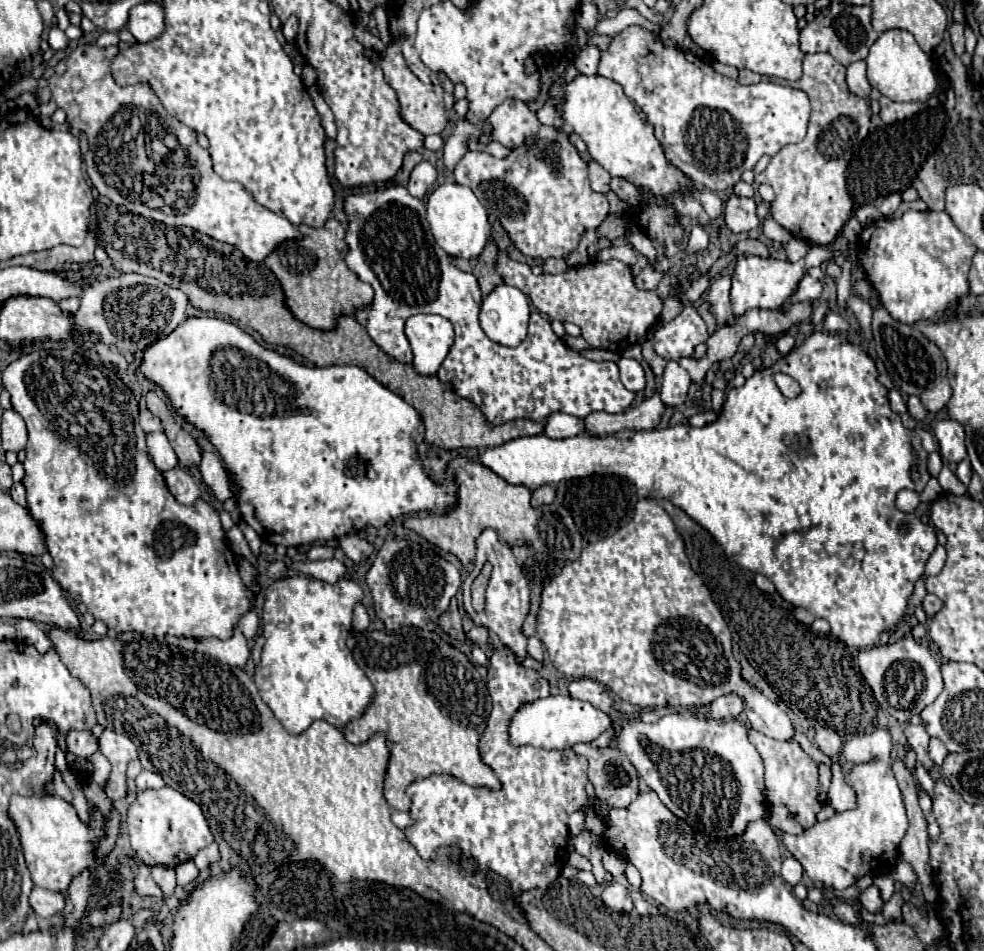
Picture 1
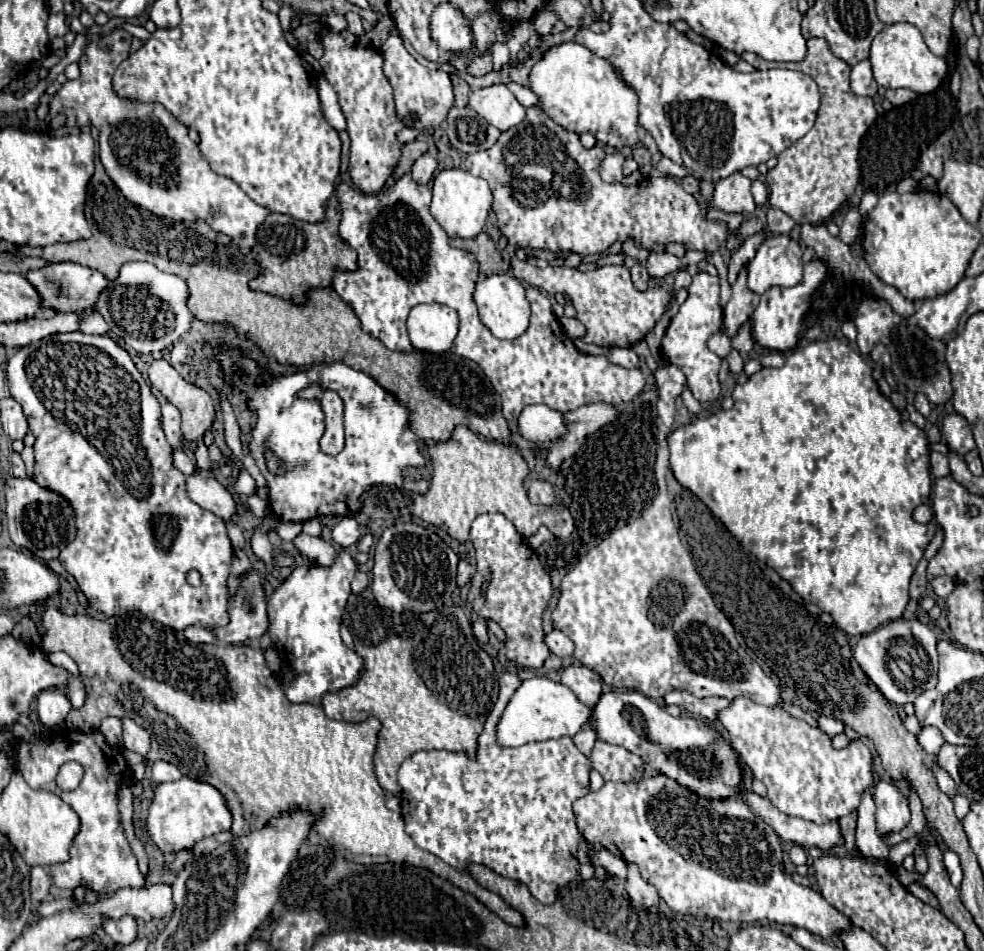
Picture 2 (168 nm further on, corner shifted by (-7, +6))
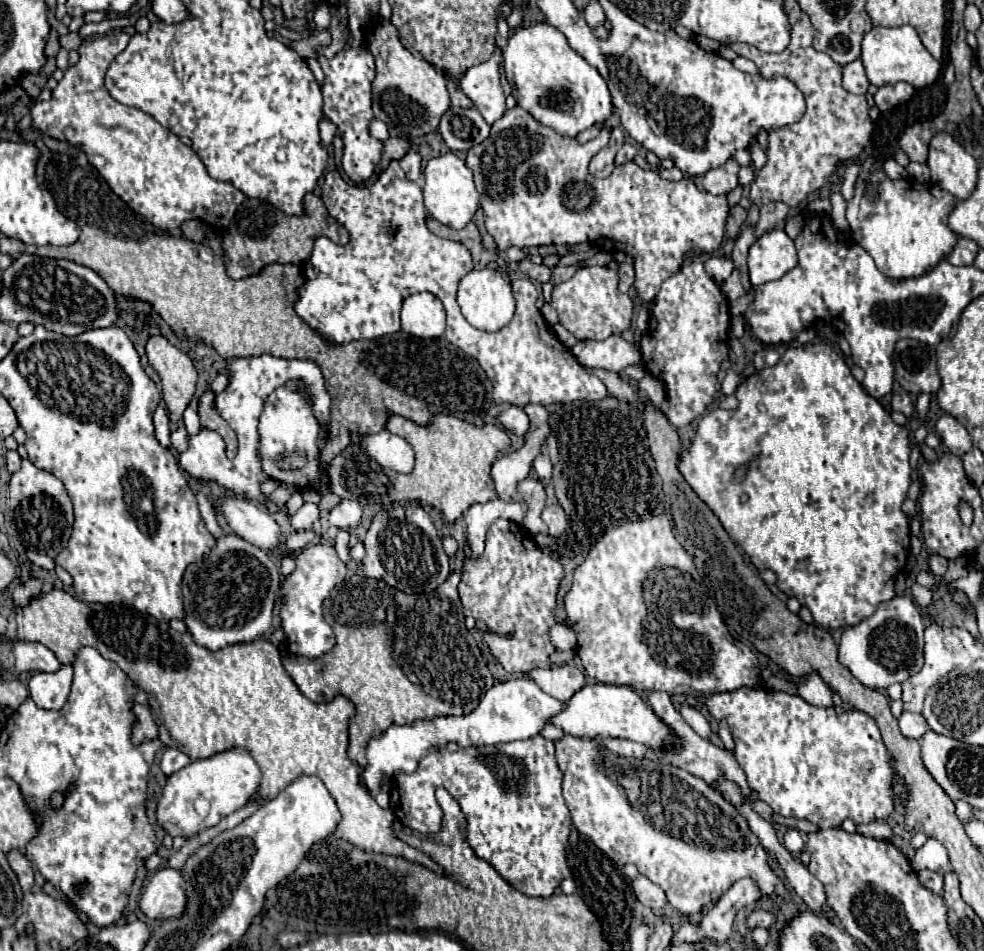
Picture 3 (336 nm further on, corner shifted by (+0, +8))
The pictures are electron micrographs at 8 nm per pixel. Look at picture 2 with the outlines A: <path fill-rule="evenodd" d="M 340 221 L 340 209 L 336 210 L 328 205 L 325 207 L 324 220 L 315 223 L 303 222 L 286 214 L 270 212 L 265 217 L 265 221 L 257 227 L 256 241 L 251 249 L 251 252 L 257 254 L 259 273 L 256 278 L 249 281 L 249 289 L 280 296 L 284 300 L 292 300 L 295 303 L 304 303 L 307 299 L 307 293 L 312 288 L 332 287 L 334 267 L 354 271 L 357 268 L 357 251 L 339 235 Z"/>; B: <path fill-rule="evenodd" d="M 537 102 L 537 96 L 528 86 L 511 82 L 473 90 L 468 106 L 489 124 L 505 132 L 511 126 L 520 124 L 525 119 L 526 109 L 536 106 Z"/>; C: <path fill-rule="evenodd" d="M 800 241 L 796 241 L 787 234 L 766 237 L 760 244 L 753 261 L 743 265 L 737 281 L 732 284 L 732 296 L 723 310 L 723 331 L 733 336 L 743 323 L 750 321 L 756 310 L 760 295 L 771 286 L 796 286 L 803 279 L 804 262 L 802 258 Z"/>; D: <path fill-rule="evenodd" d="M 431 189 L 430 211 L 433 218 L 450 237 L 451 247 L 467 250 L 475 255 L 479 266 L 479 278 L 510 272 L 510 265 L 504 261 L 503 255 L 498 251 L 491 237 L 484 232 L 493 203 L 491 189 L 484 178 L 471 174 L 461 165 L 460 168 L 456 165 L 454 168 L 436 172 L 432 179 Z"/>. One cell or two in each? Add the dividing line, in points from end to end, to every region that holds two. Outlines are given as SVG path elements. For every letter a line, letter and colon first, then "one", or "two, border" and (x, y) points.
A: one
B: two, border (508, 85), (508, 89), (525, 109)
C: two, border (748, 263), (747, 285), (759, 295)
D: two, border (483, 231), (475, 237), (450, 238)

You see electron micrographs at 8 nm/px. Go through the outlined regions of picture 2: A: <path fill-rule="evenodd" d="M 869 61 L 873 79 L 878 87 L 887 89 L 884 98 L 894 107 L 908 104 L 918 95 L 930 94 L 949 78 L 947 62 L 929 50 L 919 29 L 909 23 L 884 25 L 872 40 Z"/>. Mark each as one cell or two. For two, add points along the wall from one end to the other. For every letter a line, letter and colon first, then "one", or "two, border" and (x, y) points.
A: two, border (887, 89), (889, 87), (907, 87), (918, 94)

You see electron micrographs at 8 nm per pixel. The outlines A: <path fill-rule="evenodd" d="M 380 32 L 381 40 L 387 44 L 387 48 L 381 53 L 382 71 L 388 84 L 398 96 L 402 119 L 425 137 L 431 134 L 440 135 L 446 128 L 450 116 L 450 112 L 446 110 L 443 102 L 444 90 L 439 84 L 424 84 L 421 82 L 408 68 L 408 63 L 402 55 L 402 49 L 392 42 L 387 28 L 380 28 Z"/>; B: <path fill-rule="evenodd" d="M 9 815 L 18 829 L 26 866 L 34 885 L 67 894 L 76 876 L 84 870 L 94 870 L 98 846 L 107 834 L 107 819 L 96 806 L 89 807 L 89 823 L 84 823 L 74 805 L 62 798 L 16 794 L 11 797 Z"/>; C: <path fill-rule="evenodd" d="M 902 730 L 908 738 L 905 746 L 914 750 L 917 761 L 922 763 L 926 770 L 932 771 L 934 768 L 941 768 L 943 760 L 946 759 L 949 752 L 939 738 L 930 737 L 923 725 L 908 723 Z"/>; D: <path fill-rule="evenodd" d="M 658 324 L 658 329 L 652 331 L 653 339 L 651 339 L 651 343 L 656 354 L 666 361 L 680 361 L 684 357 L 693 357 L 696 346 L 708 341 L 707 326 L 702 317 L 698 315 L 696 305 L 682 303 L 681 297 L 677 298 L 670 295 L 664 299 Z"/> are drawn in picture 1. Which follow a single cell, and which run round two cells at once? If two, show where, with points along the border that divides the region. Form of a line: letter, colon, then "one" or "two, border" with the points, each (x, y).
A: one
B: one
C: two, border (931, 737), (928, 743), (928, 755), (935, 767)
D: two, border (685, 305), (674, 317), (659, 326)

